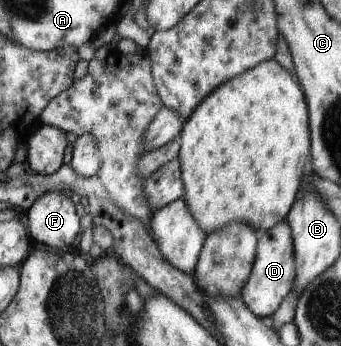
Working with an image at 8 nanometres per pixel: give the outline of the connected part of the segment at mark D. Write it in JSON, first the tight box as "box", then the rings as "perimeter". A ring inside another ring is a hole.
{"box":[241,220,297,318],"perimeter":[[[284,220],[272,229],[261,230],[257,244],[257,258],[254,261],[252,276],[245,286],[241,299],[260,318],[271,316],[288,293],[297,278],[296,246],[293,242],[292,227]]]}

